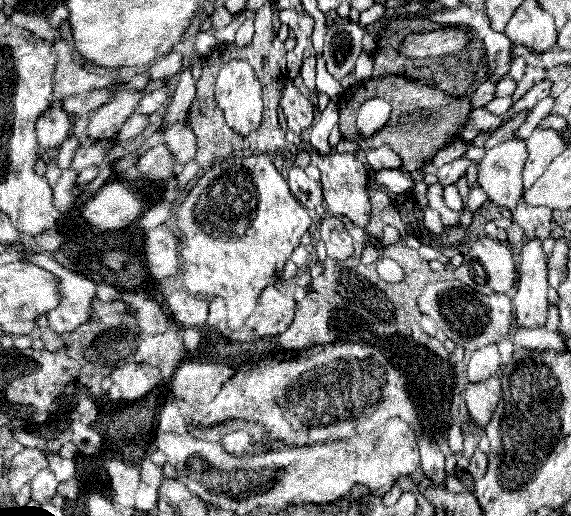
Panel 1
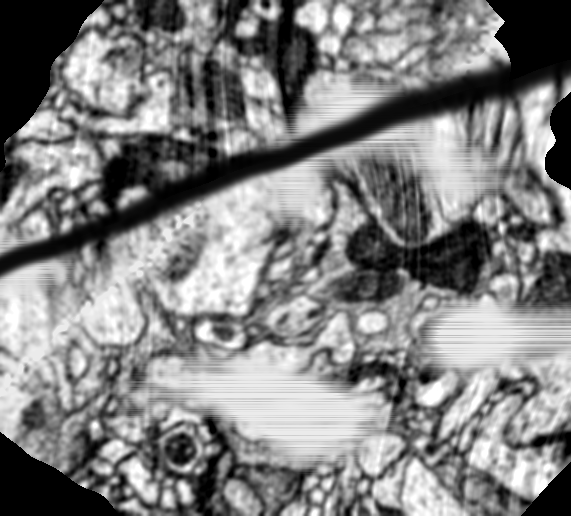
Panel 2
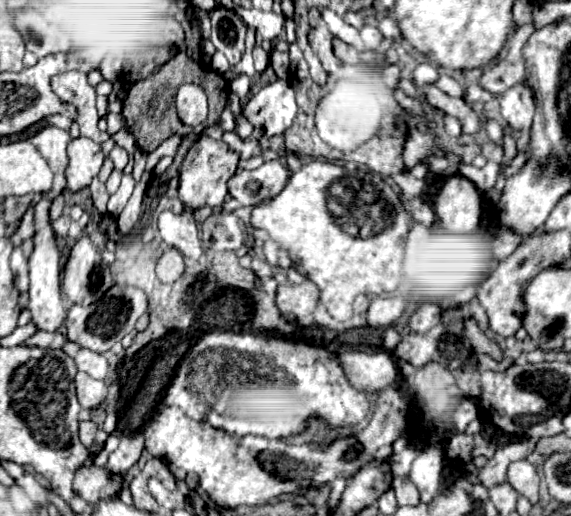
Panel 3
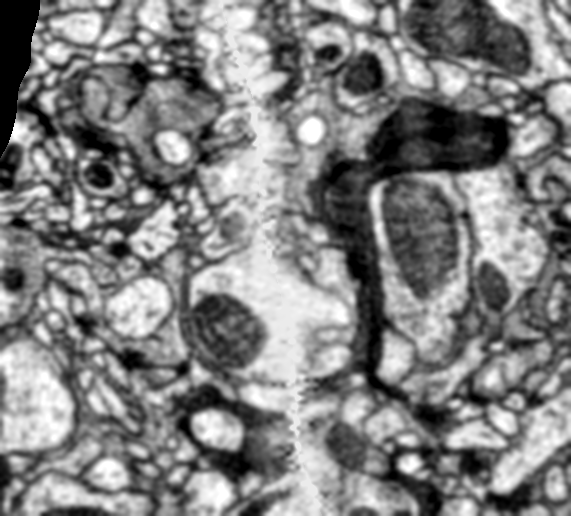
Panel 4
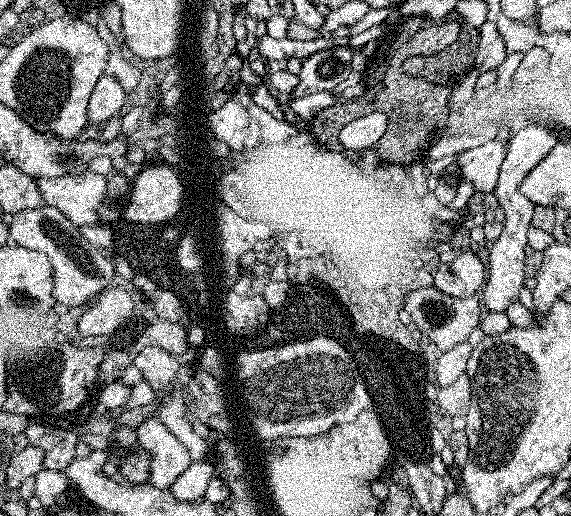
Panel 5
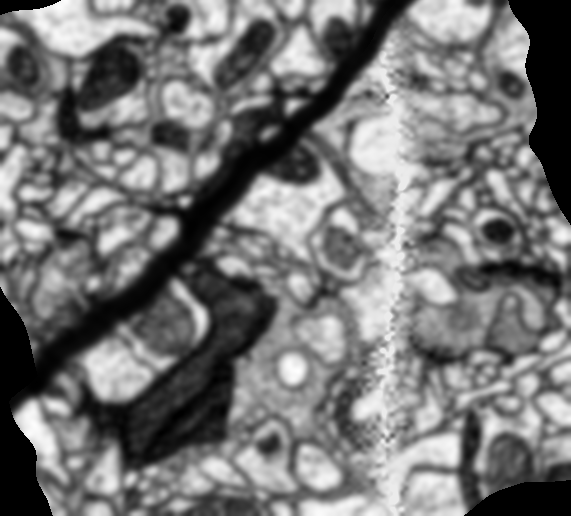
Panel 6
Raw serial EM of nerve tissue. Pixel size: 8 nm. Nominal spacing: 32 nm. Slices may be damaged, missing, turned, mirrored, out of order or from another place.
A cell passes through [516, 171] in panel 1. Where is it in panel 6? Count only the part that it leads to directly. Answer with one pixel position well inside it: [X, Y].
[428, 418]

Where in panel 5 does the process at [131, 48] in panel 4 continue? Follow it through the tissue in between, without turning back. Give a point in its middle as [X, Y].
[491, 56]

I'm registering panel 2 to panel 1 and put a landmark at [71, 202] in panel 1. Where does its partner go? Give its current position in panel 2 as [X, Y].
[102, 192]

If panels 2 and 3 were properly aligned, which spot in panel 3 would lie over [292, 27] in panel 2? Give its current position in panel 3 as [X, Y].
[434, 450]

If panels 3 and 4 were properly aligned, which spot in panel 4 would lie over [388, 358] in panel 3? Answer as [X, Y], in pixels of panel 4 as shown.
[377, 376]

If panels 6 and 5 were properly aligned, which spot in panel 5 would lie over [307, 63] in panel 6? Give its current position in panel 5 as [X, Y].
[86, 192]

